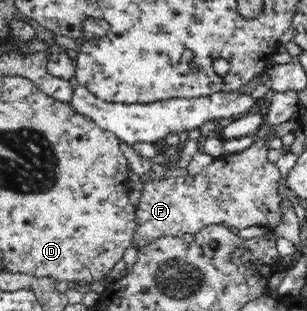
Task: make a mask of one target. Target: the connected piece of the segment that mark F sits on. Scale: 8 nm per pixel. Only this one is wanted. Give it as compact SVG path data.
M269 130L264 138L255 140L245 151L225 154L214 158L211 165L202 169L195 175L163 177L149 181L142 185L141 196L137 205L134 205L136 217L136 231L132 245L136 248L149 245L157 239L170 236L182 238L188 234L197 234L200 229L215 224L223 224L232 230L245 230L253 226L273 229L281 221L280 203L282 199L278 195L278 187L281 185L281 174L276 163L271 163L267 158L267 141L274 138L275 130Z

